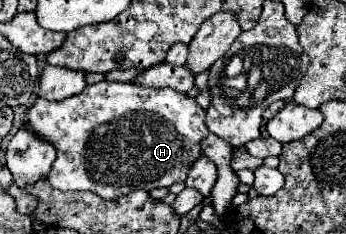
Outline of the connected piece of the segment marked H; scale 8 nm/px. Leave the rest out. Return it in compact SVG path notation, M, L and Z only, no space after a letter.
M100 81L96 85L86 85L82 93L72 95L64 101L44 101L44 99L36 99L34 105L26 111L22 125L32 131L36 137L40 137L42 141L50 143L56 147L56 159L52 163L52 169L48 173L48 183L58 189L58 191L92 191L96 195L100 195L102 199L118 199L122 195L132 193L134 189L142 189L142 191L152 191L156 187L170 187L172 183L184 183L188 177L188 169L192 167L192 163L202 155L200 149L200 141L208 135L208 127L204 123L206 111L194 101L188 99L184 93L176 93L174 89L142 89L140 85L132 85L132 83L110 83L110 81Z

